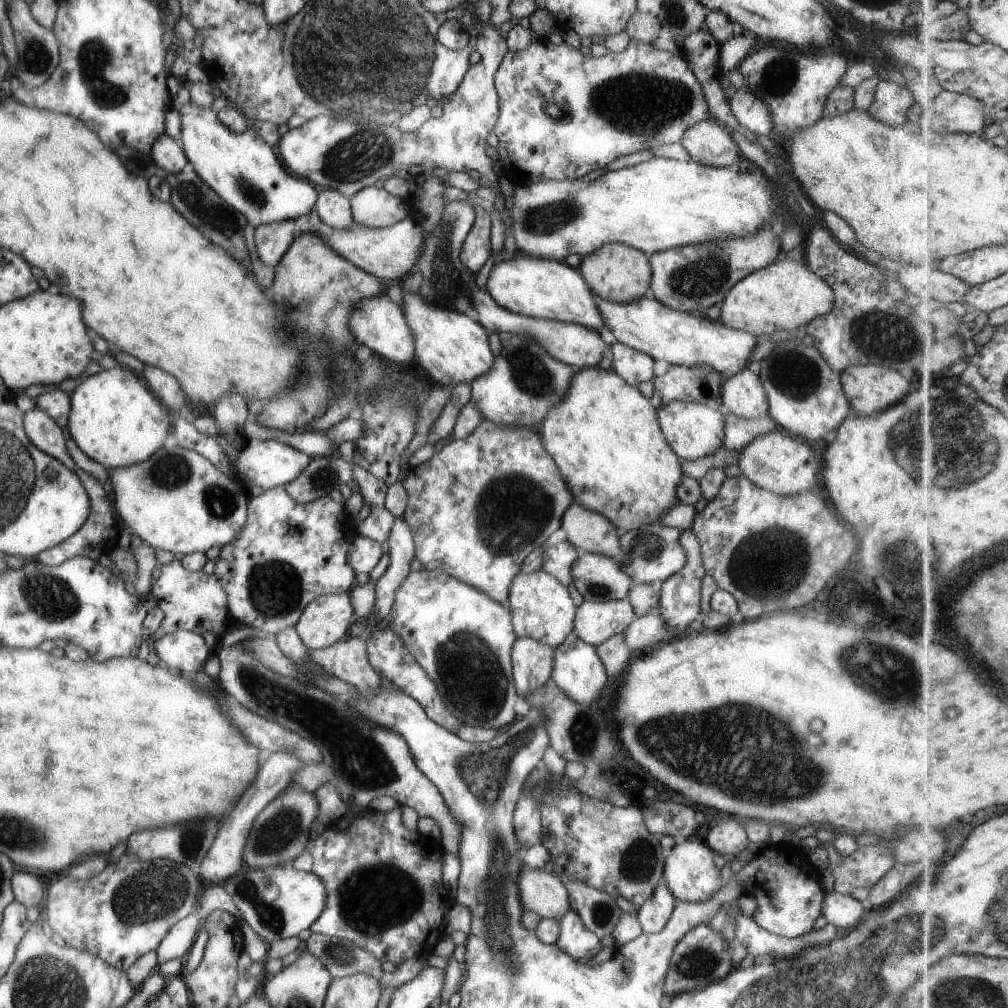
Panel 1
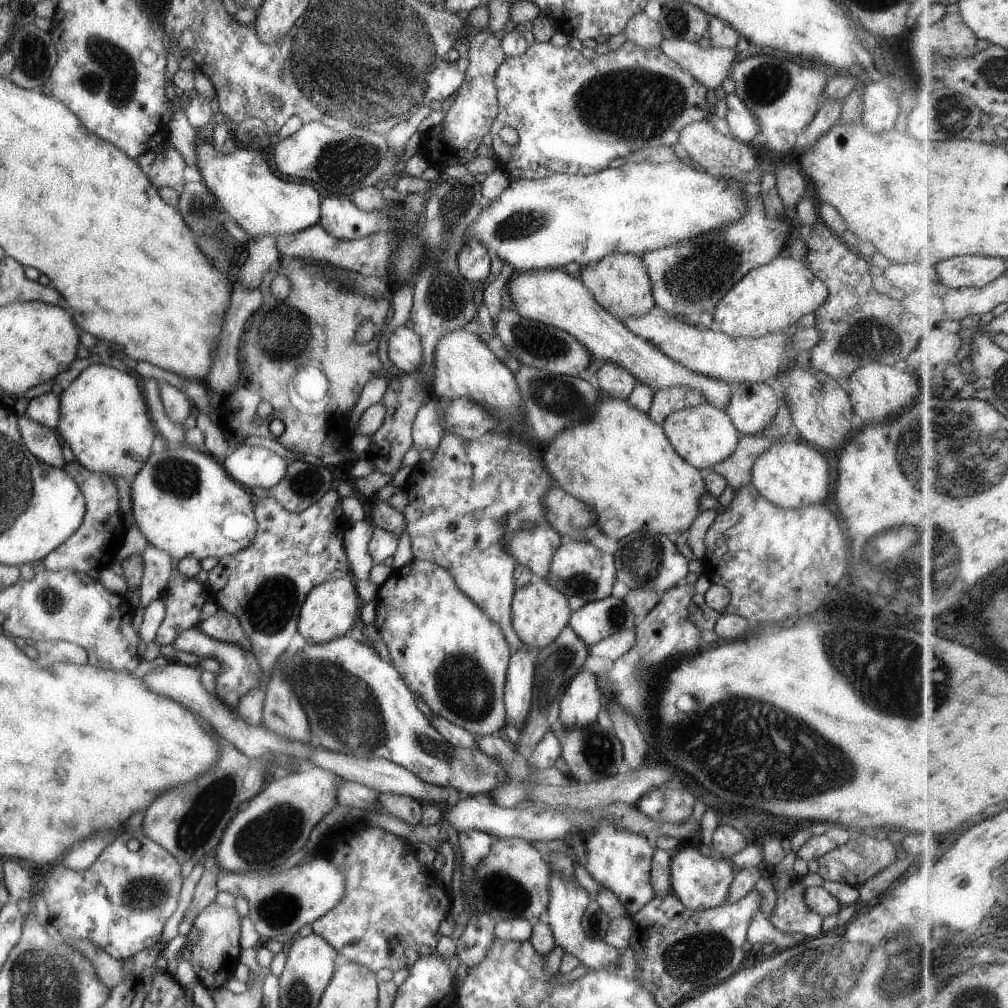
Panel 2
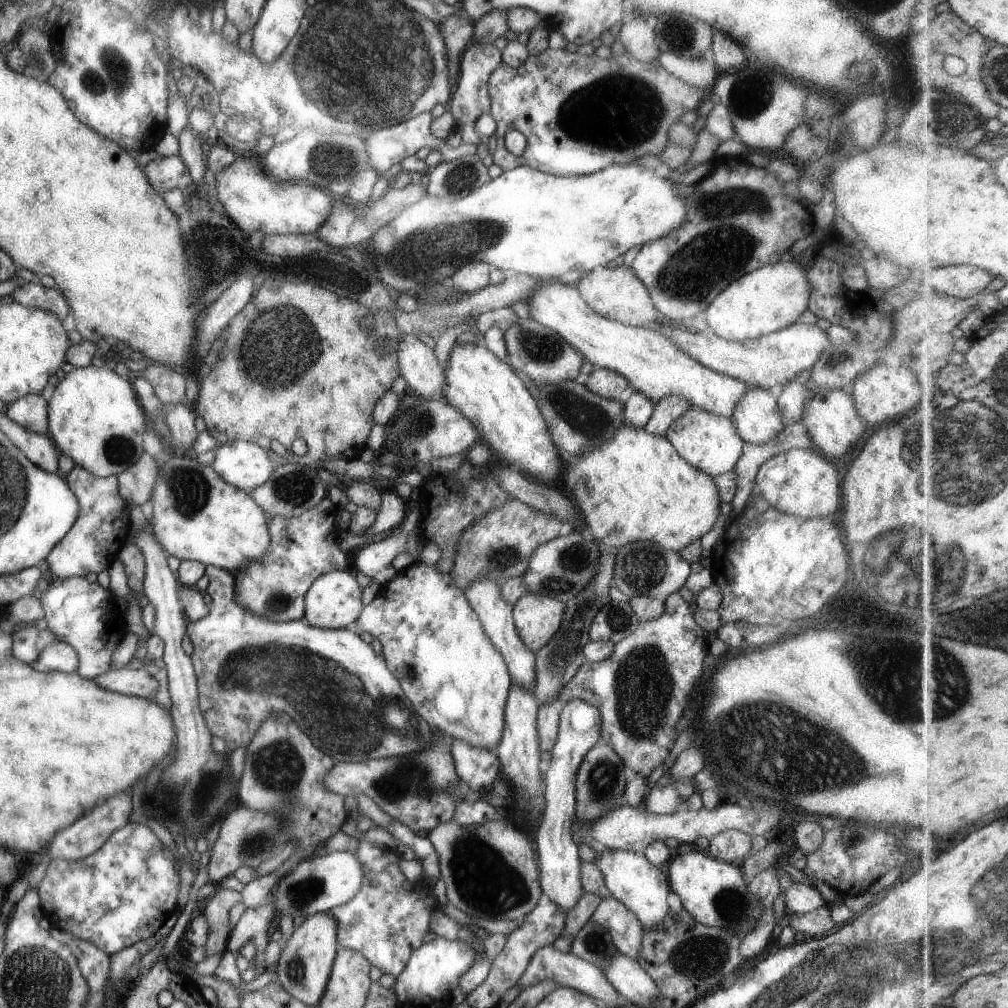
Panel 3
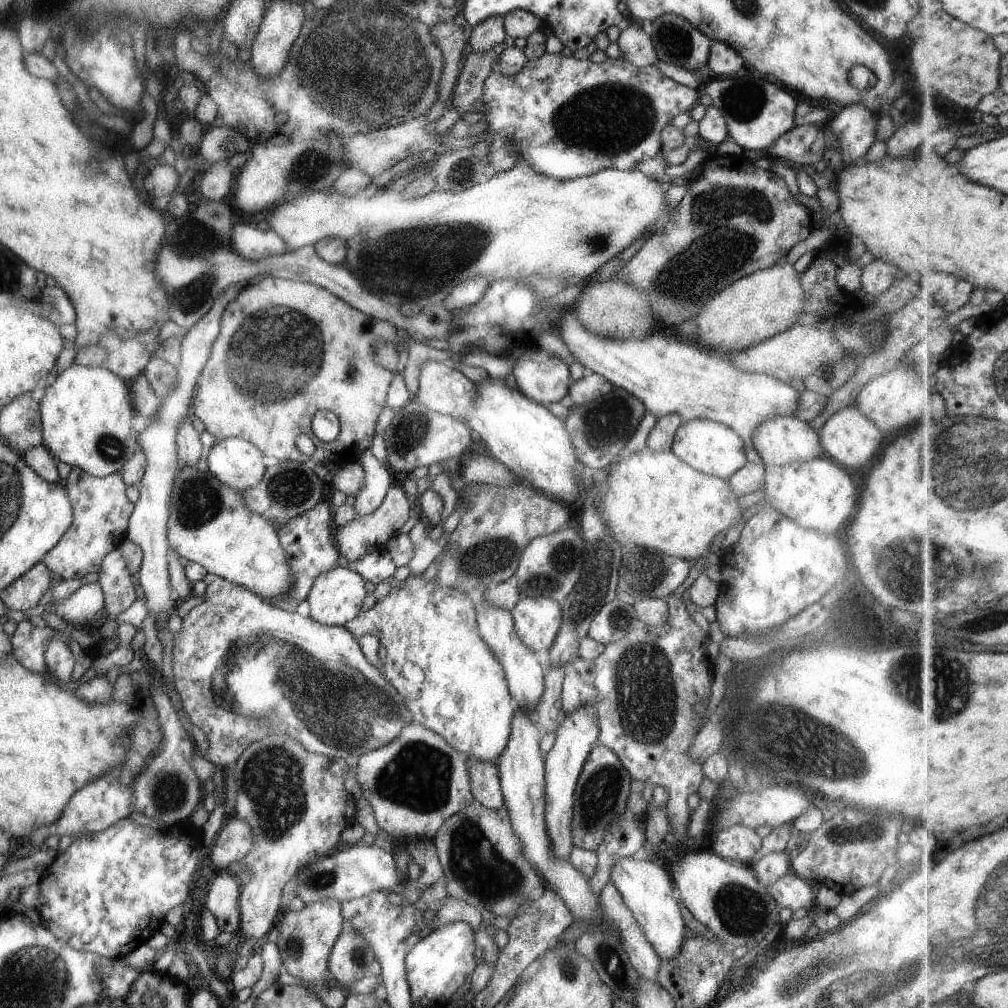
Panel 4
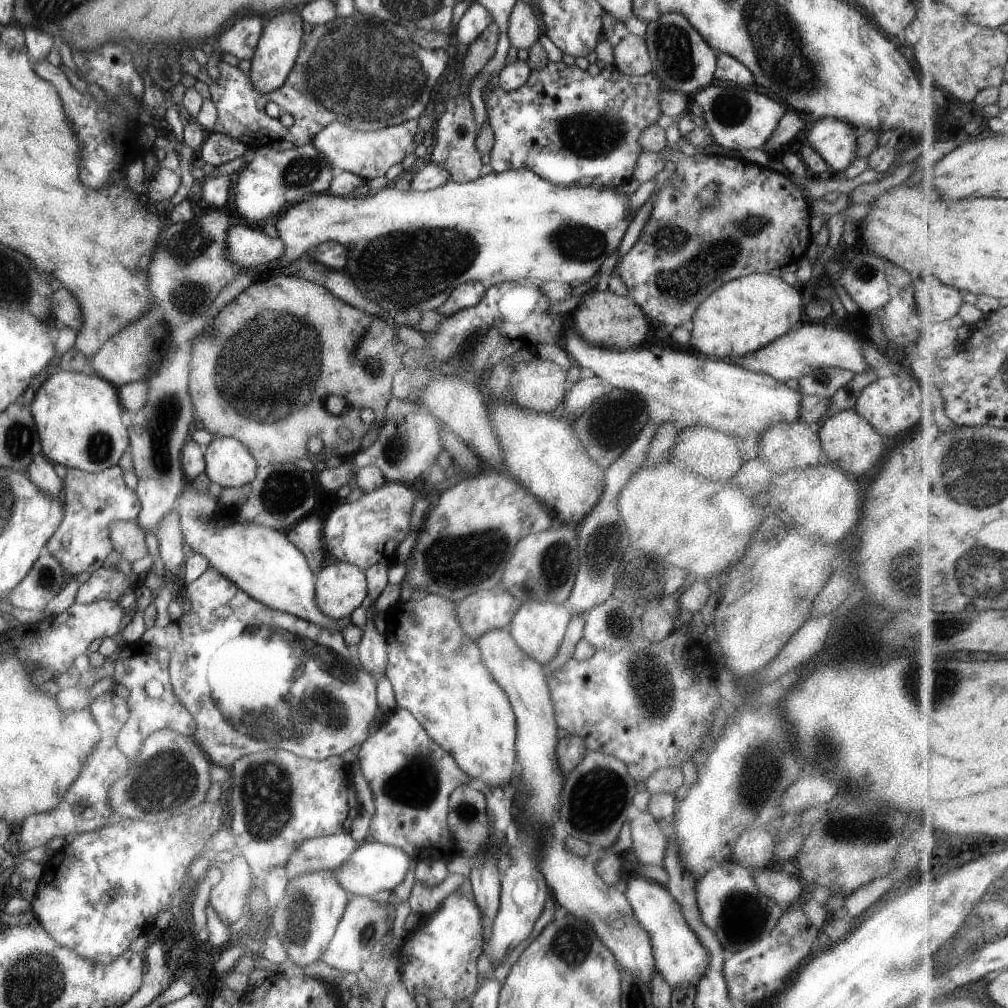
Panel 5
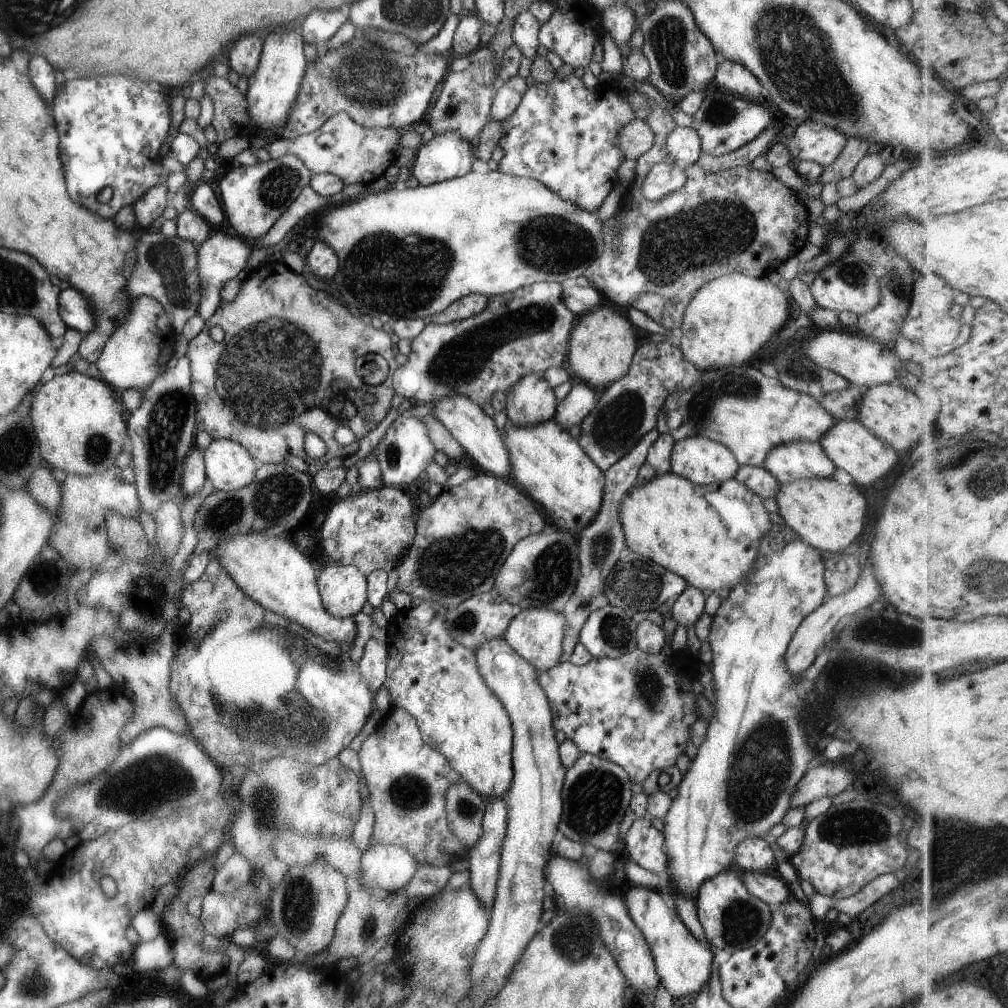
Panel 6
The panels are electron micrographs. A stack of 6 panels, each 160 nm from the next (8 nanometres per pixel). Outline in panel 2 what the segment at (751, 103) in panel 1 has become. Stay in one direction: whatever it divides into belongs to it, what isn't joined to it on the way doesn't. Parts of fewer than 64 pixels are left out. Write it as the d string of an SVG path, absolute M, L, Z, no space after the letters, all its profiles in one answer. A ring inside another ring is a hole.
M736 93L727 94L725 119L730 126L729 136L749 144L755 141L755 137L759 133L759 122Z

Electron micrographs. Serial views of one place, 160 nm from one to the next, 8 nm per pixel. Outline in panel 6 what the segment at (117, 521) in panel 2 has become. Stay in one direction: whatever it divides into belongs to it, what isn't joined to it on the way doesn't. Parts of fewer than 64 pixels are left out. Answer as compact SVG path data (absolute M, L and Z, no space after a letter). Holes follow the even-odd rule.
M112 465L108 470L88 476L69 473L61 483L60 506L55 514L48 544L57 550L73 569L96 570L113 552L105 525L106 515L112 510L140 522L139 516L143 510L136 483L125 481L122 471L120 467Z

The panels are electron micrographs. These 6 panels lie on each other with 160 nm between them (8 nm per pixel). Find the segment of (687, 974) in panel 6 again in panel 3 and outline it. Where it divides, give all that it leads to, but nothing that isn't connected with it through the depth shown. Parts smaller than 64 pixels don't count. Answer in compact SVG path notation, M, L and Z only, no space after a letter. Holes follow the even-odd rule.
M624 849L606 850L598 853L595 864L602 870L605 886L613 898L622 902L646 930L662 930L668 914L668 897L671 893L669 880L660 867L654 866L643 852Z

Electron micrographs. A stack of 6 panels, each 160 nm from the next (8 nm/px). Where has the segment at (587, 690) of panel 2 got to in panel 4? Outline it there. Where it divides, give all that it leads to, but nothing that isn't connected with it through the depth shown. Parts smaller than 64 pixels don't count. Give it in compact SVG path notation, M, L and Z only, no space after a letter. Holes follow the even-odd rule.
M585 706L574 710L570 716L564 717L555 734L556 743L548 753L544 754L545 820L548 834L552 838L554 854L569 860L568 856L573 848L570 822L572 822L572 808L574 808L574 790L583 765L600 735L596 708Z

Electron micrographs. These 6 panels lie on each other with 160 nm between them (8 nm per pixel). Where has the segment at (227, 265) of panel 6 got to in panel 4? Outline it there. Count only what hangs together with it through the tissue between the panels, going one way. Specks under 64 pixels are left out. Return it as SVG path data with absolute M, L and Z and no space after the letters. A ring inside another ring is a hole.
M256 224L232 225L230 248L244 260L266 260L285 253L284 240L274 230L260 230Z

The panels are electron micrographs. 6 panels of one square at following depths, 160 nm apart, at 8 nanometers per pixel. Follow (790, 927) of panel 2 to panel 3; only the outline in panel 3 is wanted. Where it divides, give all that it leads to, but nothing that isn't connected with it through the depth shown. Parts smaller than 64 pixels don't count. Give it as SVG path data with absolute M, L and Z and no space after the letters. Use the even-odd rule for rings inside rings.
M826 904L806 914L790 914L789 926L798 932L804 932L807 938L821 937L836 928L831 917L830 904Z

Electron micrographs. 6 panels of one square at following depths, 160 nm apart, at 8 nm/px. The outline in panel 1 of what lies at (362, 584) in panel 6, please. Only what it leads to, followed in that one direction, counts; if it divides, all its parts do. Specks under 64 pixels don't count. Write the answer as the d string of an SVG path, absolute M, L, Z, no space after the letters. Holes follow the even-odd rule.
M329 593L307 604L295 627L309 650L316 650L348 636L354 619L349 594Z

